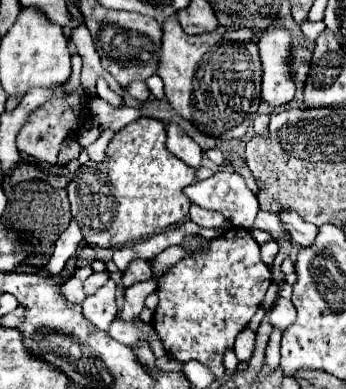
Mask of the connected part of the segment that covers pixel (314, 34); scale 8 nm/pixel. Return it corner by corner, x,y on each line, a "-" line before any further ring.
306,21
304,25
301,25
302,33
309,39
315,41
320,37
320,33
326,29
326,25
322,21
318,23
312,23
312,21

